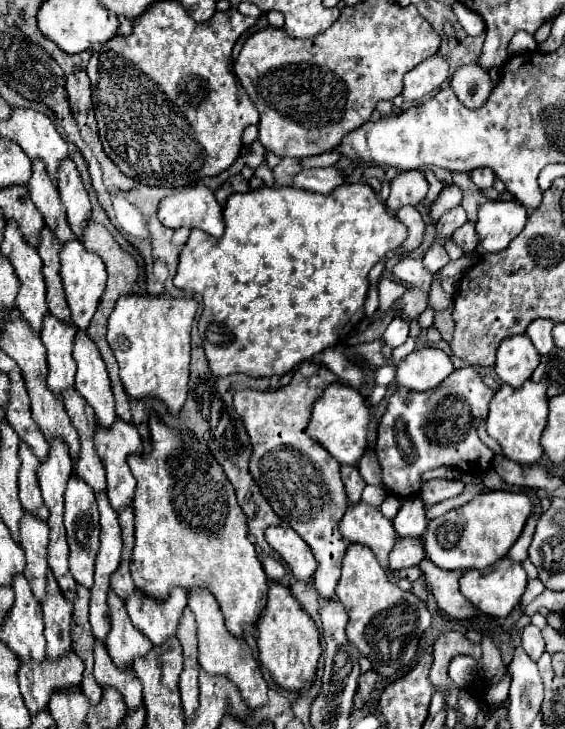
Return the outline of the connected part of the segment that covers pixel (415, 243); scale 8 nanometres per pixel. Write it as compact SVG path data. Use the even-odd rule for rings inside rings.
M403 207L397 211L397 219L407 227L409 231L409 237L405 239L403 247L407 251L413 251L421 245L423 237L425 237L425 221L421 217L421 213L415 209L415 207Z

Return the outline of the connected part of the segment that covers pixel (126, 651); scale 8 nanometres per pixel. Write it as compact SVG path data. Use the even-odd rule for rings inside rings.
M109 589L107 601L111 615L111 631L107 635L105 645L115 665L125 669L133 663L135 657L145 655L153 647L153 643L129 621L129 615L125 613L125 601L117 597L113 589Z

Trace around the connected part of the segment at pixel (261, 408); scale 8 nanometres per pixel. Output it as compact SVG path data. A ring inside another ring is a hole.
M307 361L295 369L287 387L277 391L239 391L235 395L235 411L241 415L253 443L251 475L259 483L273 511L287 521L313 549L319 563L313 583L323 599L335 599L335 587L341 575L341 559L347 541L339 533L339 521L347 509L347 495L339 475L339 463L307 435L313 401L331 381L341 381L335 373L319 363Z

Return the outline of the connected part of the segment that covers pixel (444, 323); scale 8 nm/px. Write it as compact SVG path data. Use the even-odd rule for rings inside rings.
M451 307L439 311L439 313L435 315L435 323L433 323L433 325L437 327L437 331L441 333L441 337L443 337L445 341L451 341L453 329L455 329L455 323L453 323L453 319L451 319Z

